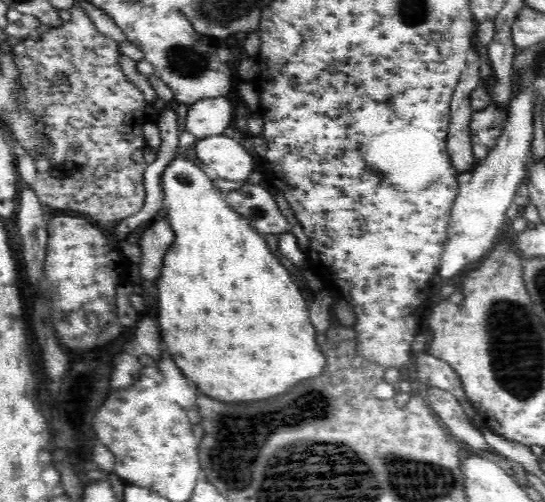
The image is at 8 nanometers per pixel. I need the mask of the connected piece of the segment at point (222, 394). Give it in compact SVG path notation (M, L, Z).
M183 155L173 159L167 165L167 169L163 171L163 177L161 177L161 184L163 184L163 194L166 200L162 216L169 220L175 237L171 249L163 257L163 269L161 269L159 277L155 280L156 315L159 315L155 320L159 323L159 327L161 327L161 335L163 335L163 343L167 347L167 353L173 357L173 361L181 369L181 373L189 381L193 381L199 387L201 393L205 393L210 399L225 401L225 403L265 401L265 399L271 399L271 397L277 397L277 395L285 395L287 391L291 391L293 387L297 387L305 379L321 375L328 361L317 344L318 334L315 328L313 328L312 321L309 319L307 301L303 299L299 287L295 285L297 281L293 281L289 271L269 250L269 246L267 246L267 242L261 236L261 233L255 231L255 228L249 225L246 219L243 219L243 217L235 213L228 206L228 203L223 200L223 194L206 177L202 166L199 167L199 165L196 165L192 160L185 158Z

